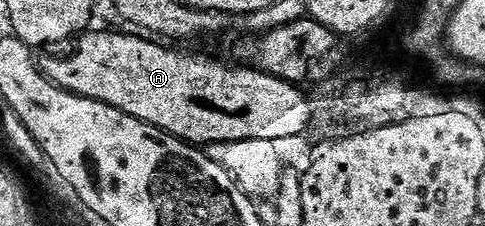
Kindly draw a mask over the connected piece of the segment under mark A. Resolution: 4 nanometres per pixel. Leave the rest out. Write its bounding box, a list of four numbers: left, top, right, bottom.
[40,31,313,147]

